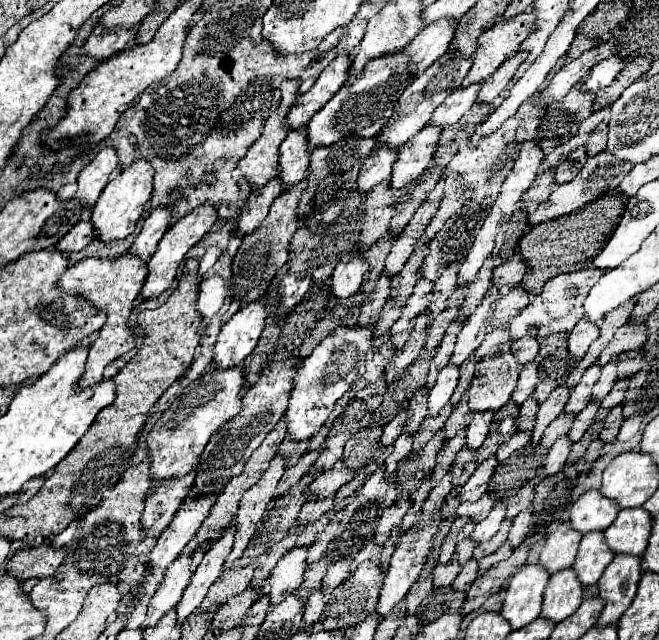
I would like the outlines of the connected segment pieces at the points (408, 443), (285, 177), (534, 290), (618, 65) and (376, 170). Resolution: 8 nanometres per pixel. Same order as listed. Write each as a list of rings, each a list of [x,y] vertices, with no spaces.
[[[403,431],[401,437],[399,437],[399,439],[395,441],[395,445],[393,445],[393,453],[391,453],[391,455],[387,457],[387,461],[385,461],[385,467],[387,467],[389,473],[393,473],[395,467],[397,467],[397,463],[411,453],[411,447],[413,447],[413,435],[411,435],[409,431]]]
[[[307,125],[291,129],[287,139],[281,143],[281,159],[279,159],[279,171],[281,171],[281,183],[283,189],[289,189],[289,185],[297,185],[305,179],[307,167],[309,167],[309,141],[307,141]]]
[[[539,269],[539,271],[531,271],[525,275],[525,281],[521,283],[525,287],[527,293],[531,295],[539,295],[543,285],[547,283],[547,279],[551,279],[551,271],[549,269]]]
[[[617,55],[609,57],[609,59],[601,61],[601,63],[597,63],[597,65],[589,71],[587,83],[583,83],[583,89],[585,89],[585,91],[605,89],[605,87],[611,85],[613,79],[621,73],[621,69],[625,67],[625,63],[627,63],[627,61],[625,61],[623,57],[617,57]]]
[[[381,145],[379,149],[375,149],[367,161],[361,167],[359,179],[357,179],[357,189],[367,193],[371,191],[377,183],[381,183],[383,179],[387,179],[391,175],[391,167],[397,161],[399,155],[399,147],[389,147],[389,145]]]

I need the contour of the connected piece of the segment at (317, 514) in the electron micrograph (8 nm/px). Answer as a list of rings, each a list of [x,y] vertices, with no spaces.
[[[311,497],[301,508],[297,524],[305,524],[318,520],[324,513],[333,507],[333,497]]]

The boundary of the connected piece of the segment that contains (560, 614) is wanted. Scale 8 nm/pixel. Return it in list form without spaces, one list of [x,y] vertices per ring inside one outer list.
[[[563,569],[549,579],[543,595],[541,617],[553,623],[561,623],[569,615],[573,615],[583,601],[583,587],[577,581],[573,569]]]

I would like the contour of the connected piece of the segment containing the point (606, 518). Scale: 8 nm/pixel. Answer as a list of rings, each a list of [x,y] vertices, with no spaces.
[[[597,489],[585,491],[571,507],[571,527],[581,535],[591,531],[605,531],[617,517],[619,509]]]

